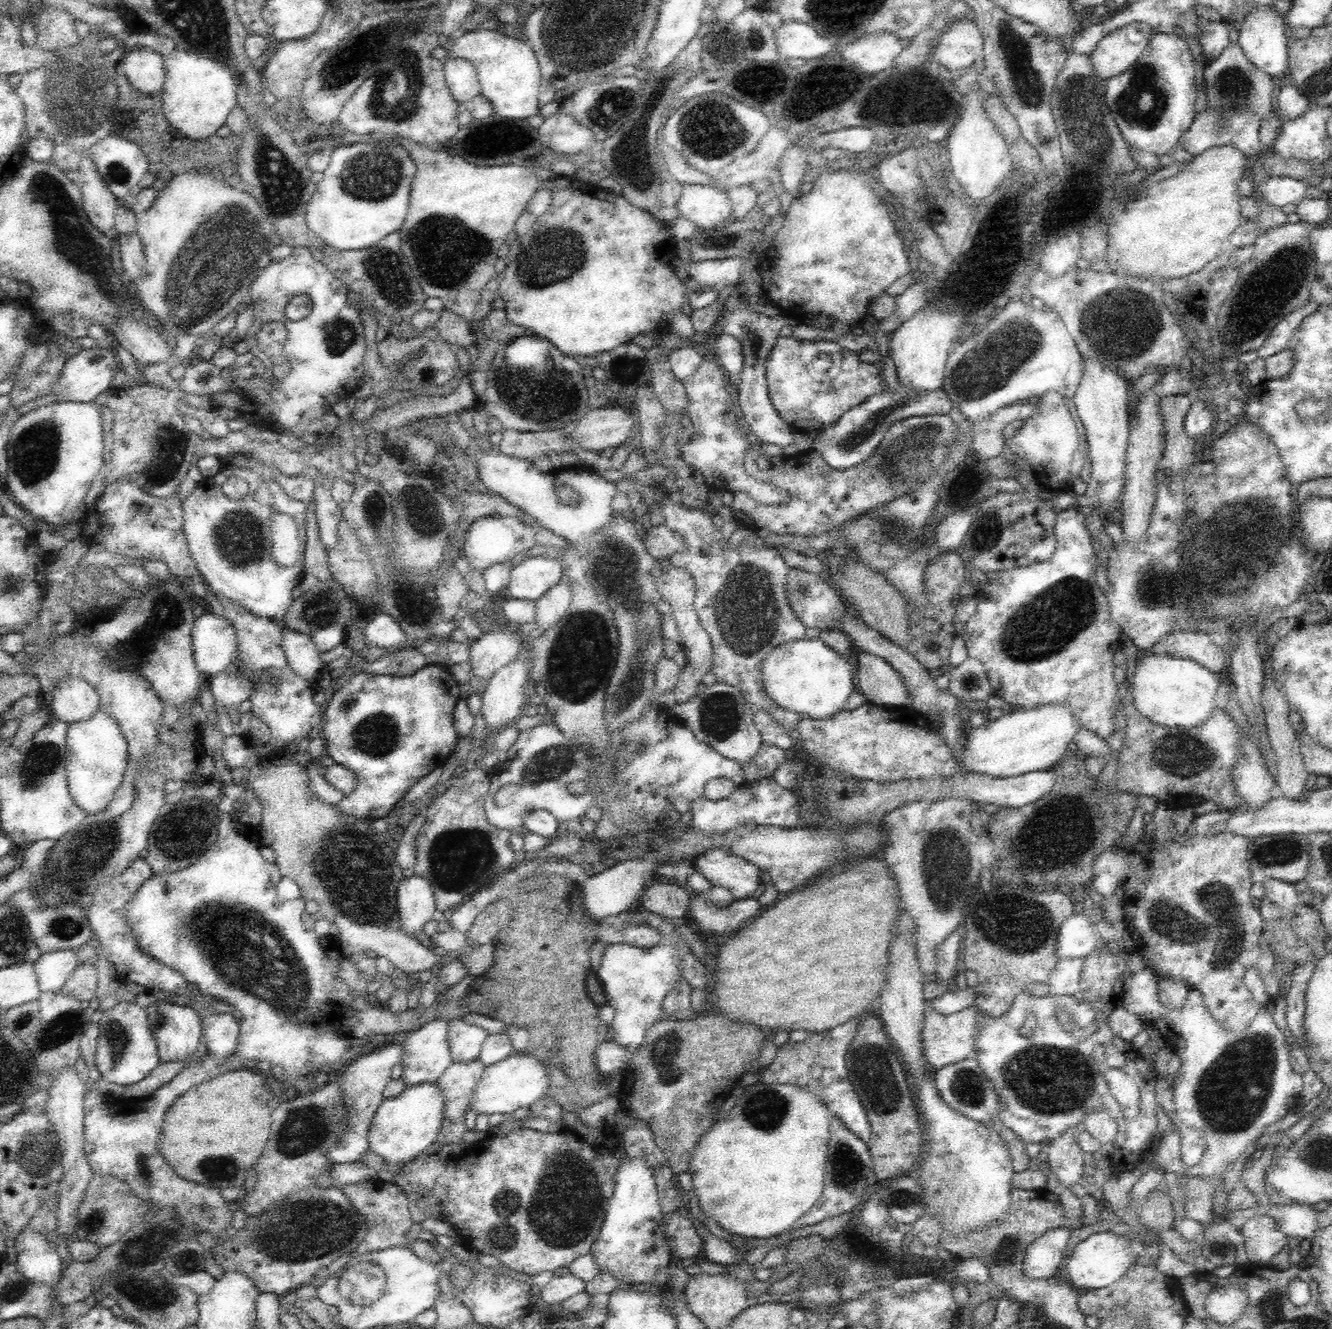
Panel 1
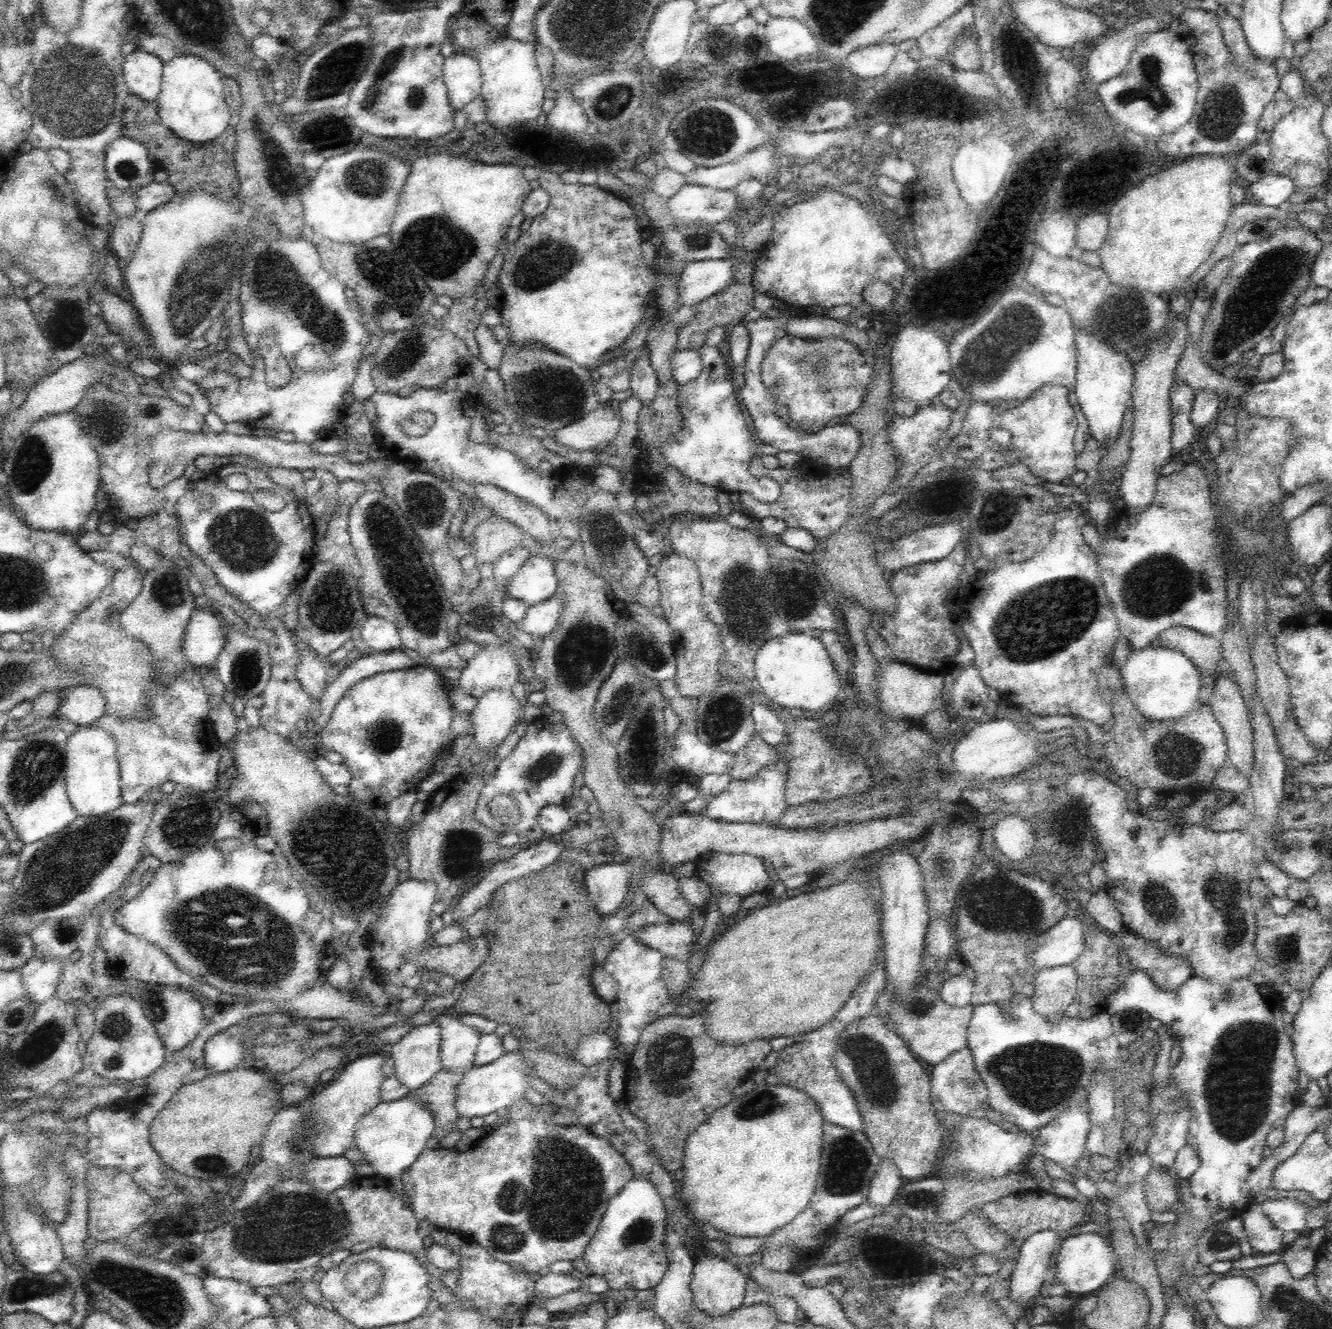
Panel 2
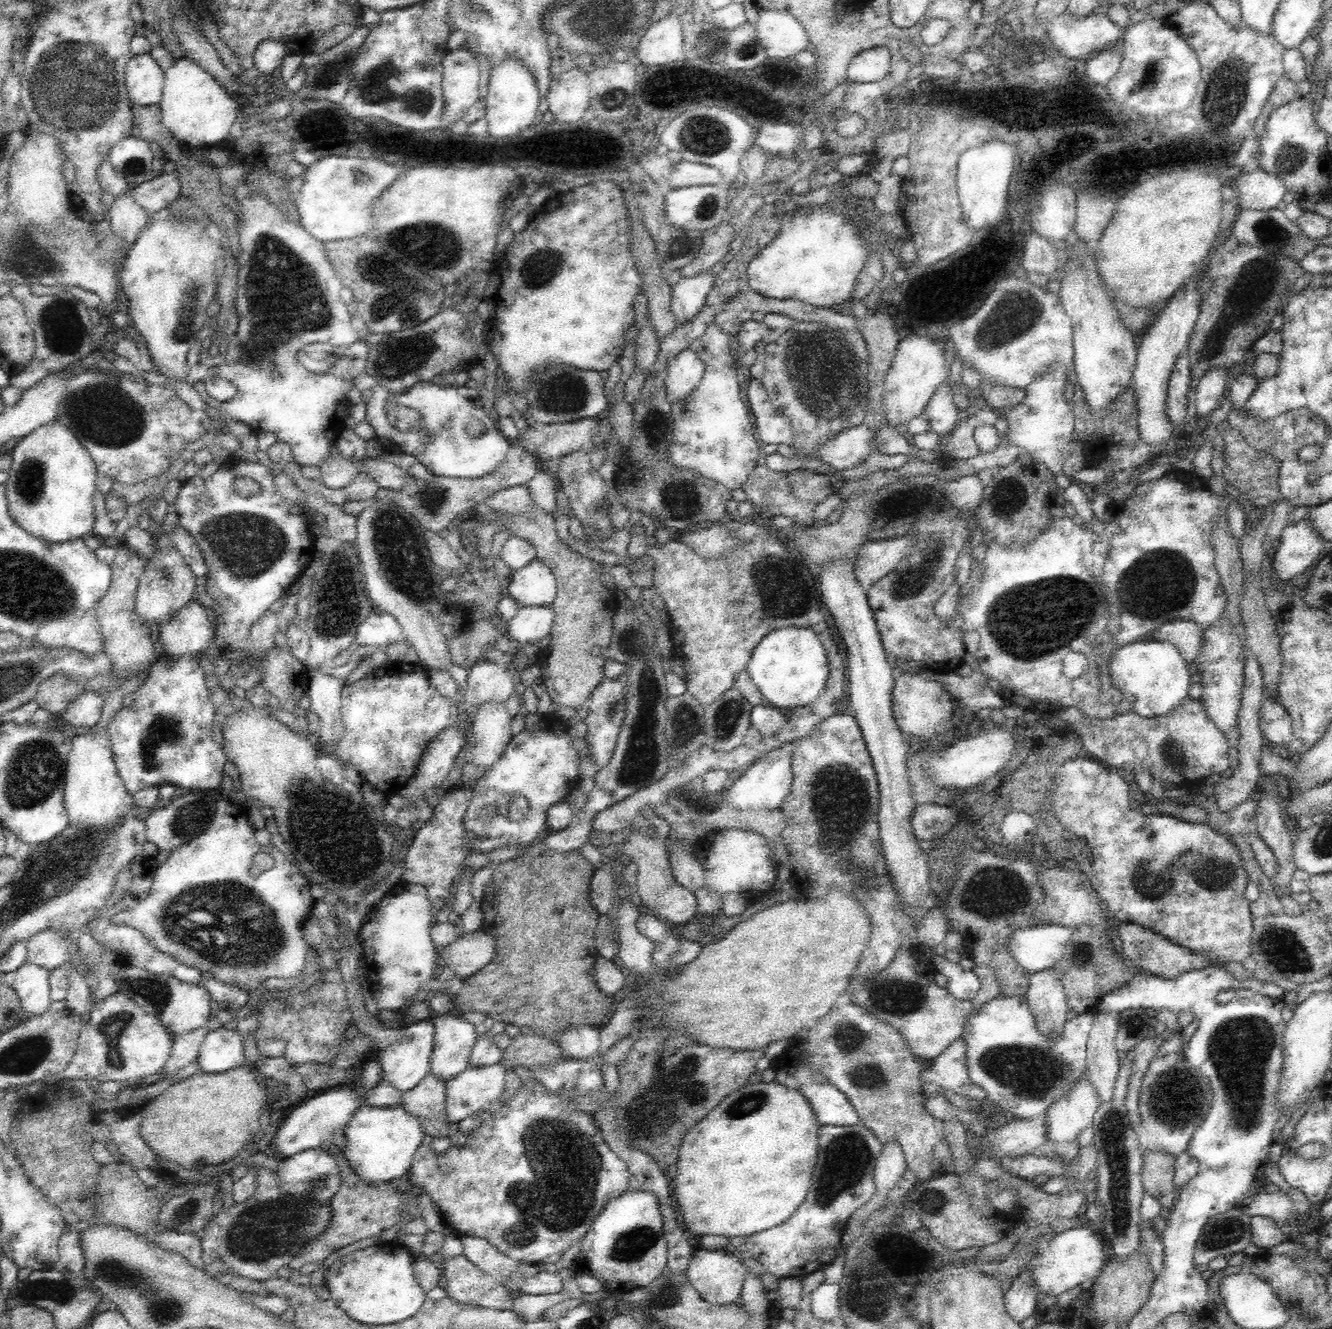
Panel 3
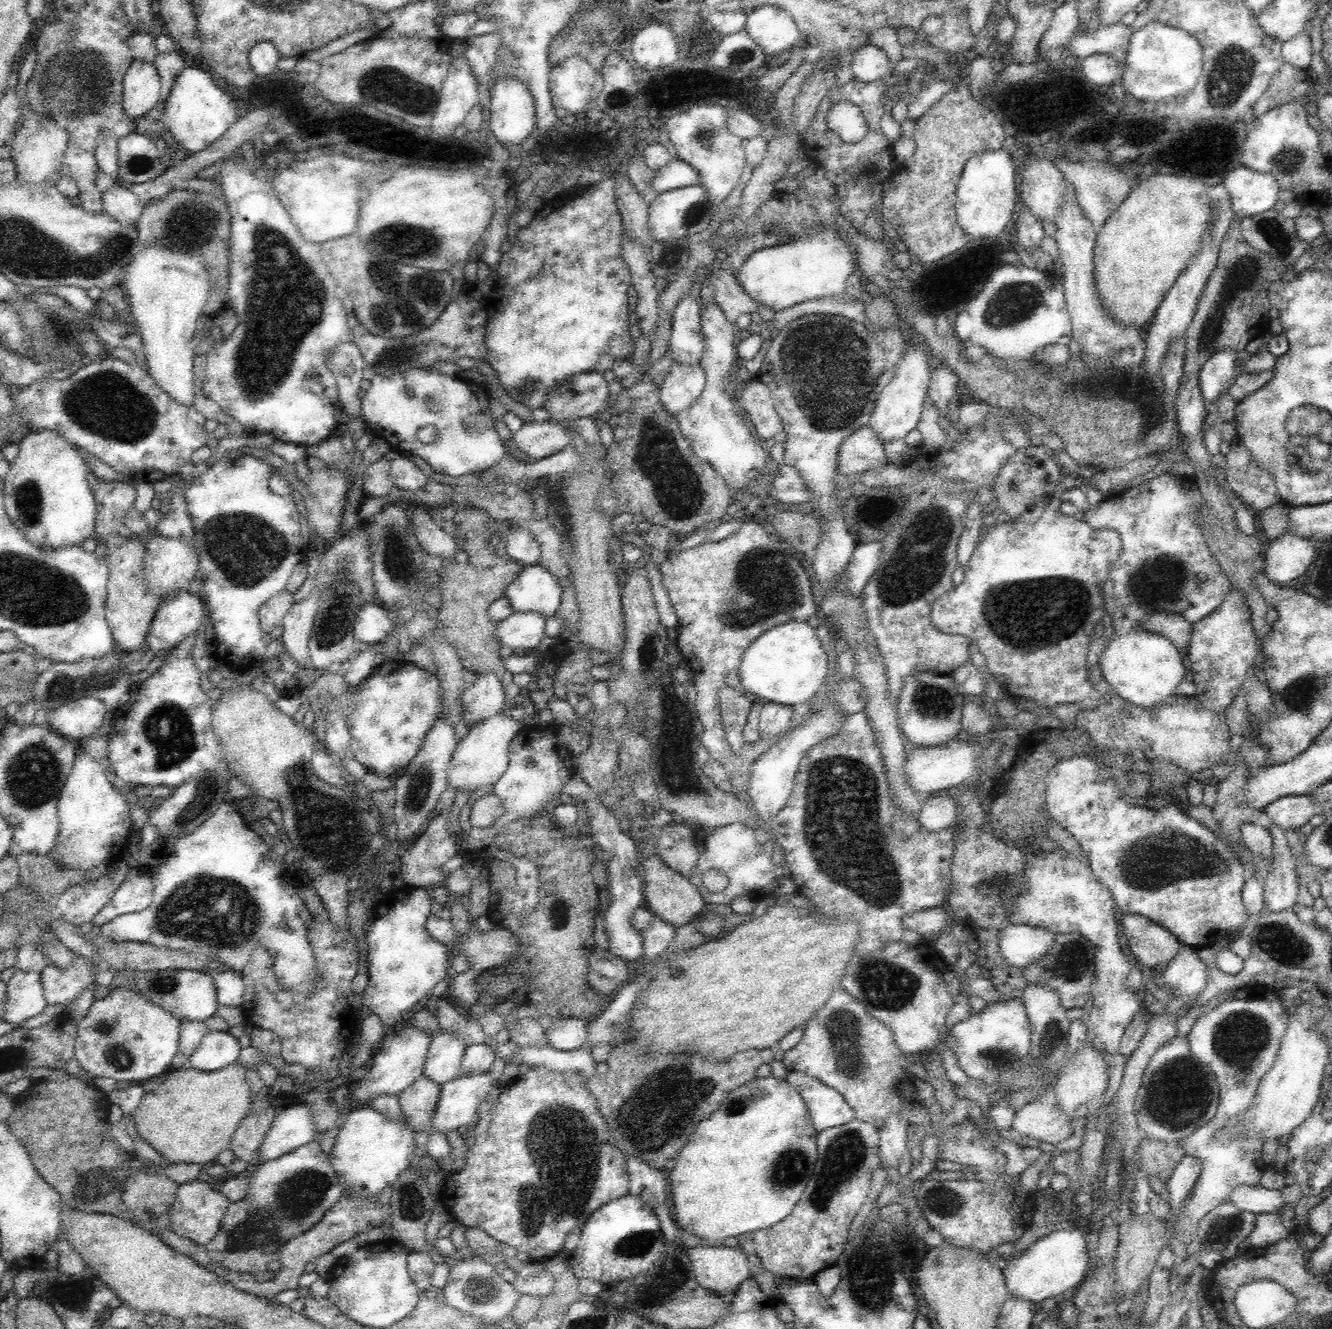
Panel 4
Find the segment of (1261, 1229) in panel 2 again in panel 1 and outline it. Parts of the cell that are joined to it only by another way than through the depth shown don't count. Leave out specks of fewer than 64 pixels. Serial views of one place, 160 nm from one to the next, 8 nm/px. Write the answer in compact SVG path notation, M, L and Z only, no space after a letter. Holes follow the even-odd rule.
M1261 1212L1243 1224L1241 1233L1249 1264L1268 1266L1268 1262L1288 1243L1287 1235L1278 1230L1276 1221Z

